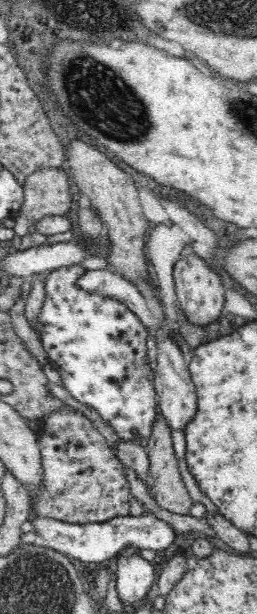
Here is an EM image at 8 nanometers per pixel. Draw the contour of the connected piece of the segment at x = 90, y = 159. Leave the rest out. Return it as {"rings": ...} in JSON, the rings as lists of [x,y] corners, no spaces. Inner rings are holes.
{"rings":[[[74,138],[68,150],[69,171],[80,193],[87,195],[91,201],[91,206],[103,220],[111,239],[111,251],[109,251],[108,263],[112,265],[114,271],[122,275],[125,279],[133,281],[141,275],[145,281],[149,281],[147,273],[147,261],[143,254],[145,236],[149,231],[150,224],[143,216],[143,207],[139,198],[135,182],[127,172],[119,168],[111,159],[95,146]]]}

